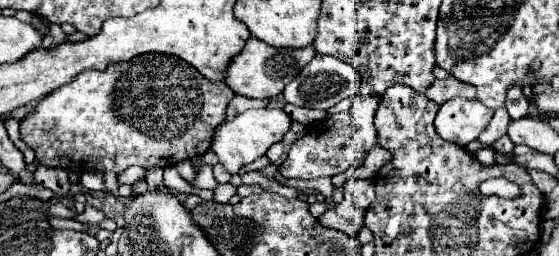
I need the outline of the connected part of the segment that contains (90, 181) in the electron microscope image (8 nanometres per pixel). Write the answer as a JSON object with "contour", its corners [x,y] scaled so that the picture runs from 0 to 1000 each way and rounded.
{"contour":[[[152,672],[145,688],[145,727],[152,742],[163,742],[163,750],[188,750],[188,758],[199,758],[191,734],[188,734],[188,703],[184,703],[184,680],[181,672]]]}

